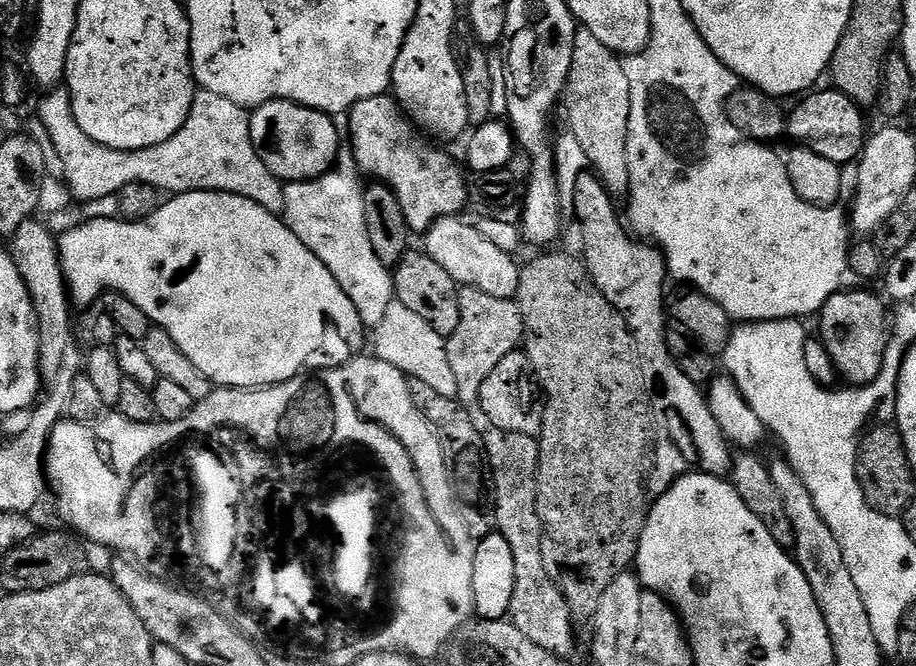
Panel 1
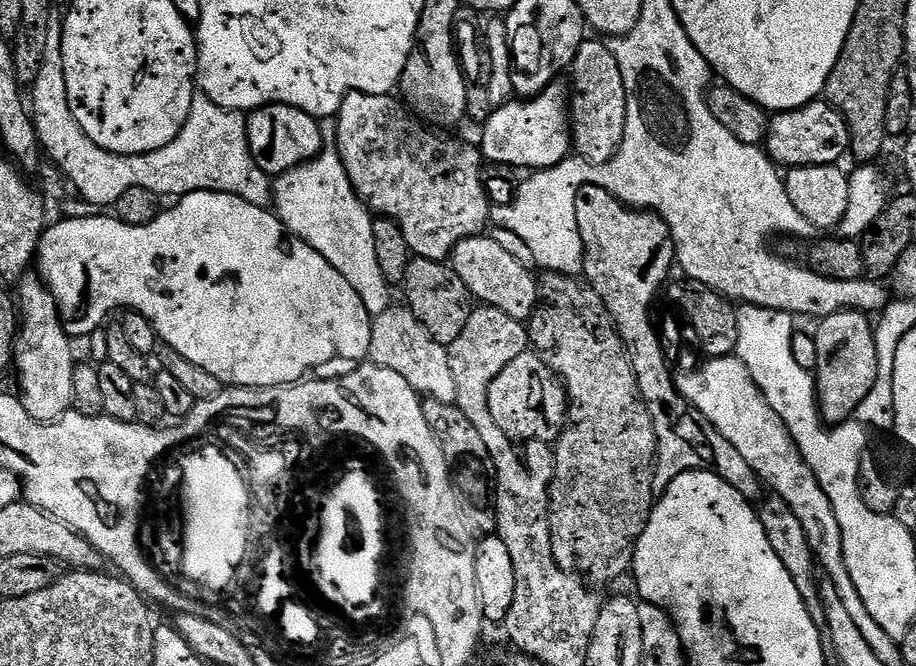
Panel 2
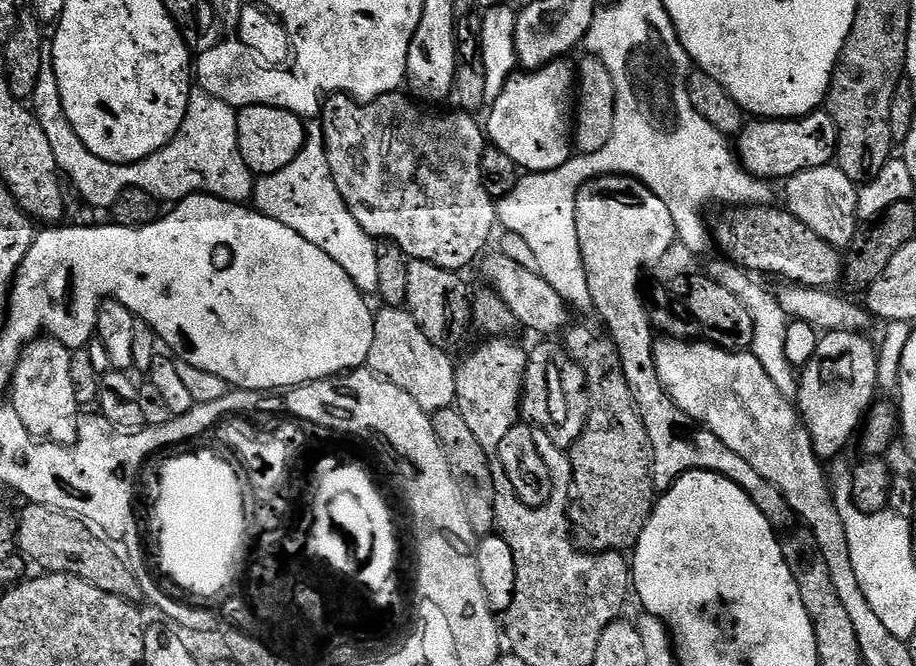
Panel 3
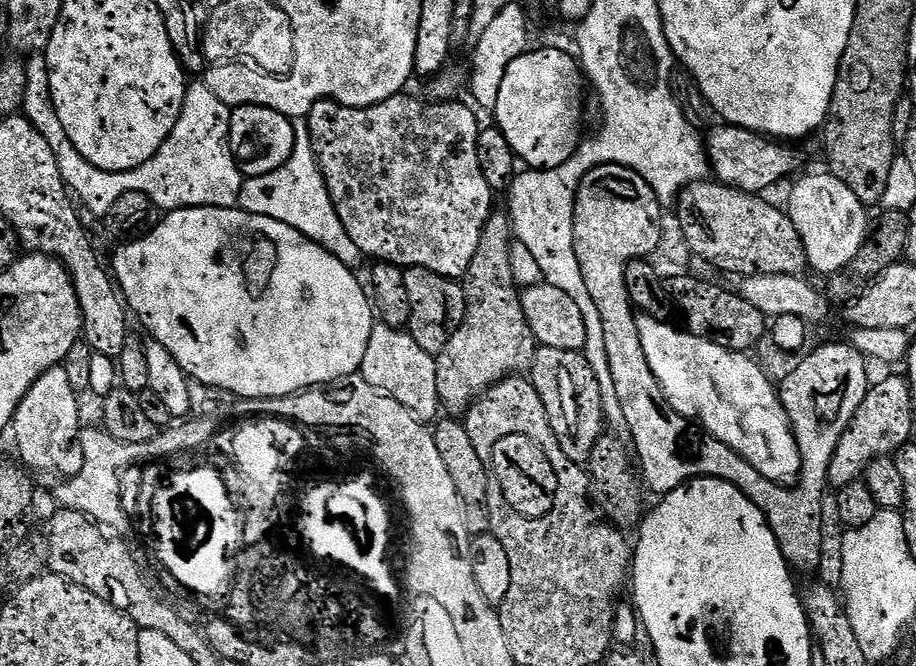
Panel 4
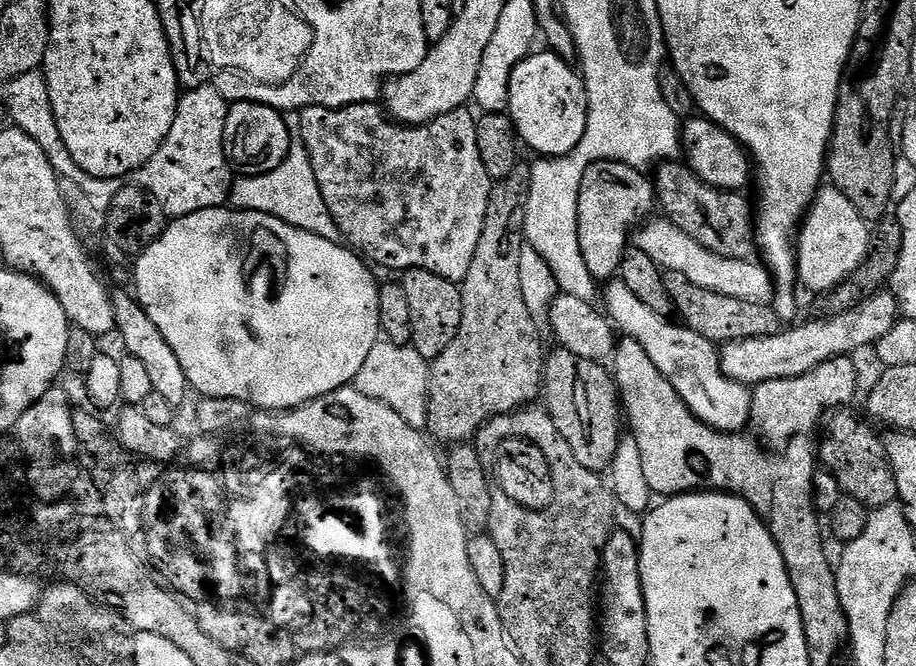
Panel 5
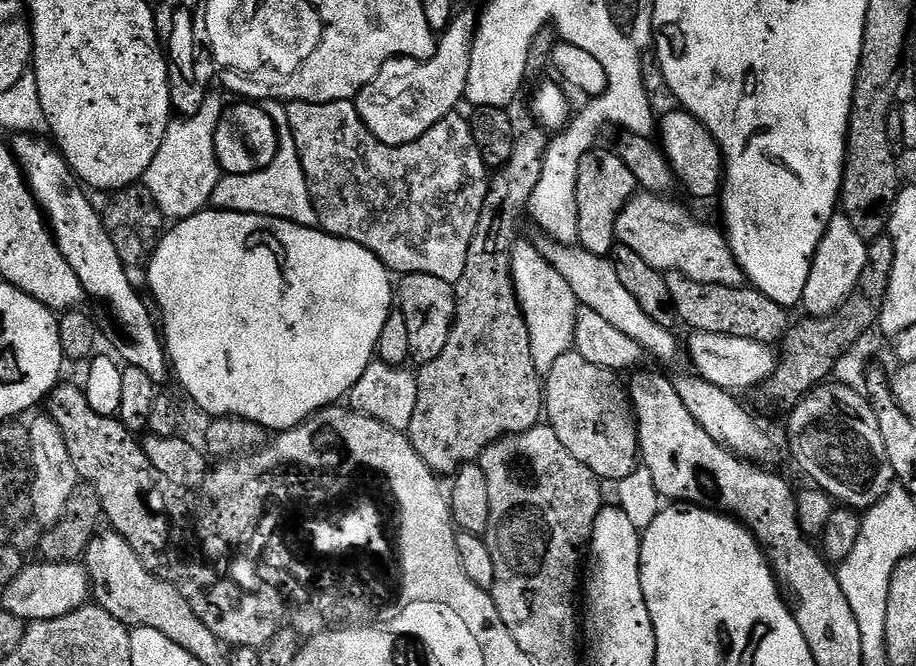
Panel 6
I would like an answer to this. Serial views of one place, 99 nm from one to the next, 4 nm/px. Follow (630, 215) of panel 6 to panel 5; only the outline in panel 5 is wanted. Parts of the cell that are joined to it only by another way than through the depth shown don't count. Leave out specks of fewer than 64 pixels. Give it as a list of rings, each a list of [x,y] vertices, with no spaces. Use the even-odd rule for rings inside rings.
[[[648,218],[635,229],[634,246],[642,250],[642,254],[650,254],[661,269],[683,274],[694,282],[694,286],[702,286],[702,290],[714,290],[714,294],[727,294],[729,298],[738,298],[741,302],[758,302],[772,304],[774,300],[774,285],[772,273],[763,263],[755,259],[739,260],[726,258],[722,254],[714,254],[714,250],[706,250],[706,246],[698,246],[690,234],[682,234],[674,222],[666,218],[652,220]]]

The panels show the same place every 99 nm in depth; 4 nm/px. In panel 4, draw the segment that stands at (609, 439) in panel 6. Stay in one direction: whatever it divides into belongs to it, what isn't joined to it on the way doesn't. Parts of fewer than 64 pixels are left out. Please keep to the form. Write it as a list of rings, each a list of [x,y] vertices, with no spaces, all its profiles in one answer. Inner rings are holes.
[[[537,347],[536,357],[530,369],[530,379],[546,406],[550,426],[566,458],[578,465],[587,465],[596,443],[605,435],[606,425],[602,390],[598,386],[598,378],[594,378],[594,370],[590,370],[590,362],[586,362],[583,351]]]

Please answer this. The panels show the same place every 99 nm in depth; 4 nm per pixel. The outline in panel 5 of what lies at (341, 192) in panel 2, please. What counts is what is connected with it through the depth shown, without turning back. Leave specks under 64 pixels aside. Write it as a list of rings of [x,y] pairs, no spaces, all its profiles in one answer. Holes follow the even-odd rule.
[[[287,113],[285,120],[286,130],[290,130],[292,135],[287,158],[266,174],[237,179],[230,193],[231,207],[241,212],[270,214],[290,226],[298,226],[298,230],[318,234],[318,238],[339,241],[340,231],[334,218],[330,218],[330,210],[326,210],[326,202],[322,202],[322,194],[318,190],[318,178],[314,178],[308,151],[302,142],[300,119],[295,113]]]

